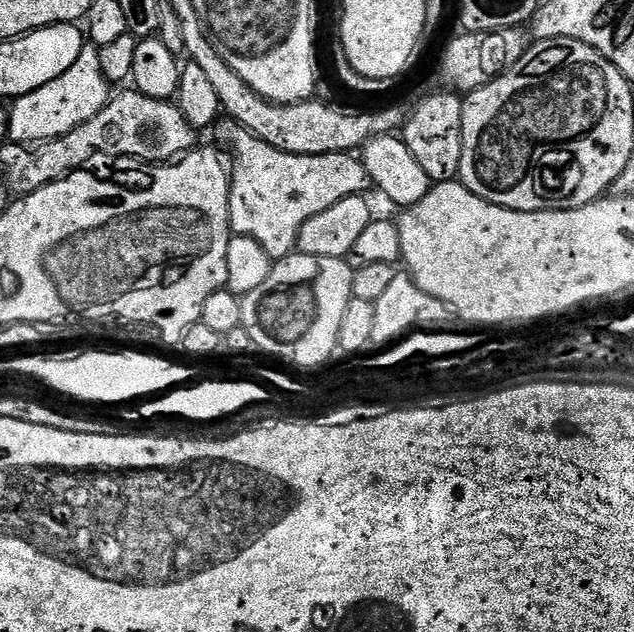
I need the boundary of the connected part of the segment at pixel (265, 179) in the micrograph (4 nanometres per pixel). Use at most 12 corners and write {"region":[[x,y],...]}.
{"region":[[230,119],[232,234],[272,259],[369,178],[351,153],[293,155]]}

